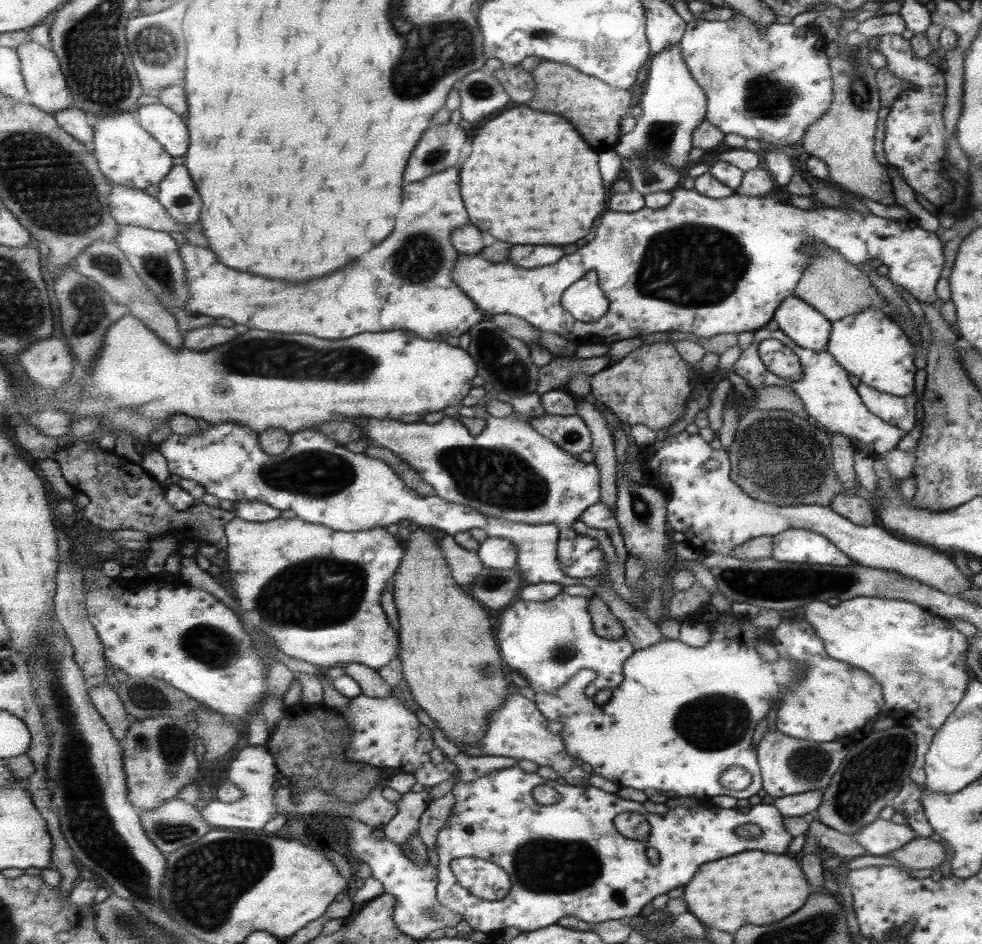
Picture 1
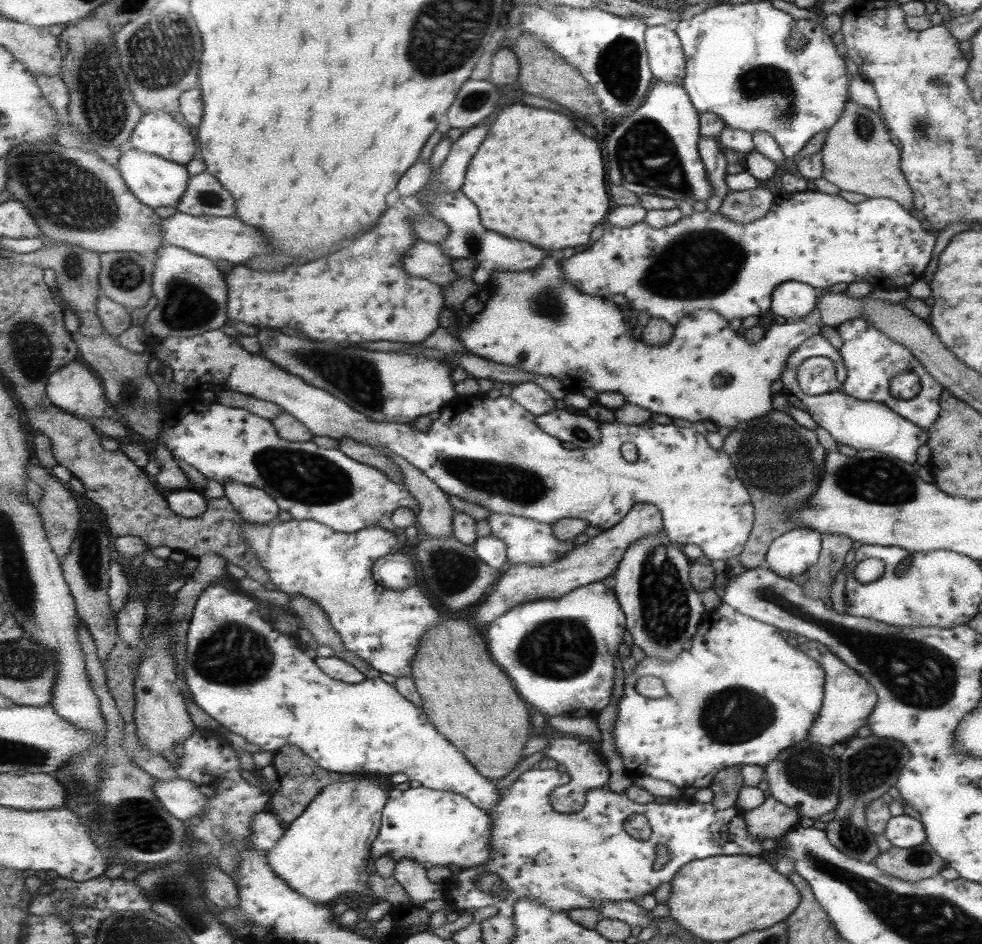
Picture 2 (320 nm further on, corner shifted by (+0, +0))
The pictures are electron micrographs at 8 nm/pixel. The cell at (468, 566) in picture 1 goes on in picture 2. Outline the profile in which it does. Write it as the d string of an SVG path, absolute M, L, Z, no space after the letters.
M389 449L381 451L390 456L402 468L407 479L404 484L421 504L416 523L420 532L435 538L453 537L455 508L449 502L449 495L433 480L430 480L420 468L405 460L402 456L396 455Z

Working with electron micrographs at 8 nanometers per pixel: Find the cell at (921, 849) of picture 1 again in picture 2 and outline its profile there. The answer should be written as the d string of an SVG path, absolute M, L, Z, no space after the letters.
M923 842L912 848L895 848L879 853L873 865L887 875L901 880L915 881L938 875L944 867L931 846Z

